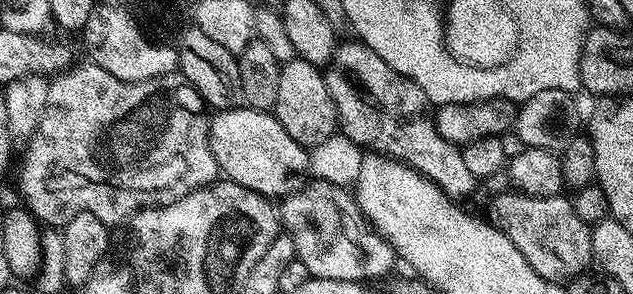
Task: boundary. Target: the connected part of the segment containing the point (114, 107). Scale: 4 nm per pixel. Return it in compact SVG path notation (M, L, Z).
M91 60L85 61L85 63L85 66L73 65L49 81L44 115L38 128L26 142L28 155L25 156L24 163L20 166L20 190L24 193L25 203L23 202L23 205L27 207L37 223L44 225L45 222L48 228L62 228L71 218L78 216L78 212L90 212L94 216L98 216L98 220L102 220L112 228L115 227L115 222L127 223L128 219L140 210L168 206L174 200L182 200L182 196L211 186L213 182L217 181L218 167L208 139L210 118L206 113L204 101L200 99L199 92L184 79L183 74L173 72L150 80L127 82L118 80L118 76L110 76L110 72L106 72L106 68L96 65Z

